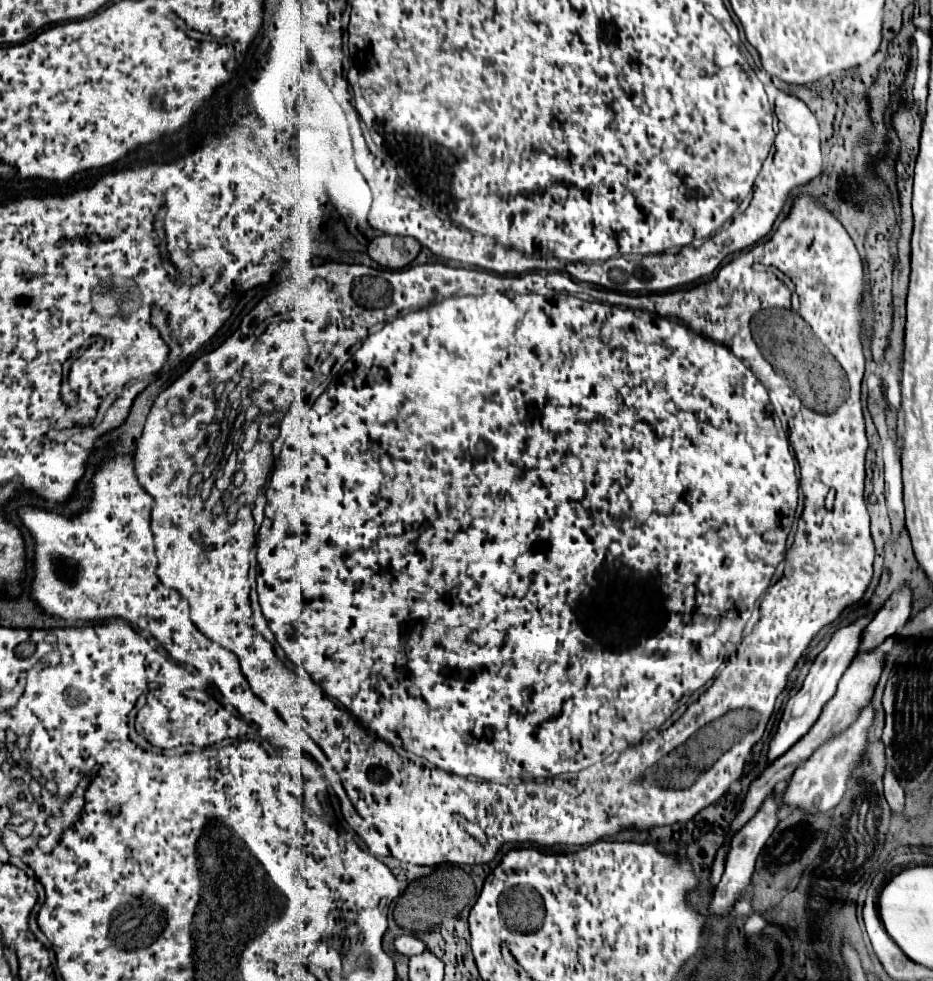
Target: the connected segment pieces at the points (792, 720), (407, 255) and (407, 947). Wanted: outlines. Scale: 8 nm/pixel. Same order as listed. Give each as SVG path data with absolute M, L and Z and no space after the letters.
M860 618L856 620L854 624L846 626L846 628L840 628L832 640L828 642L828 646L818 654L818 658L814 660L806 680L804 680L804 686L800 688L800 692L796 696L792 696L786 704L786 710L782 714L782 720L778 724L778 732L774 736L774 740L770 742L770 750L768 750L768 760L776 760L778 756L782 756L784 752L788 752L810 728L812 724L816 722L816 718L820 716L820 710L822 706L832 698L832 694L836 692L836 684L838 680L842 678L844 670L850 666L850 662L854 660L856 656L856 648L858 648L858 640L860 640L860 632L862 628L870 622L870 618Z
M378 236L370 242L368 254L380 266L390 270L400 270L408 266L420 252L420 242L406 236Z
M402 934L400 938L394 940L394 948L404 956L416 956L426 950L426 944L416 934Z

